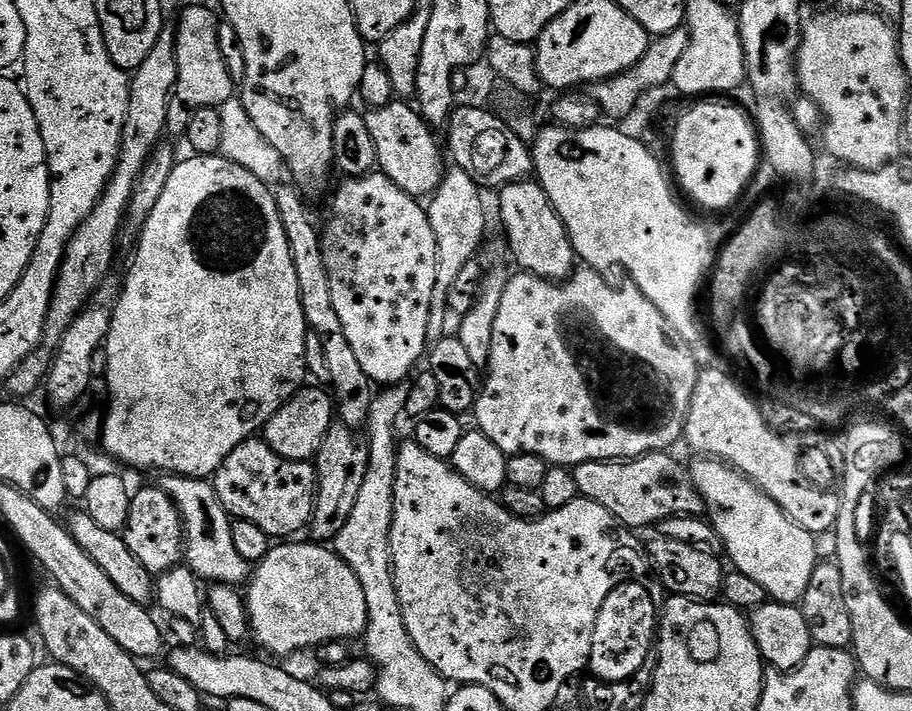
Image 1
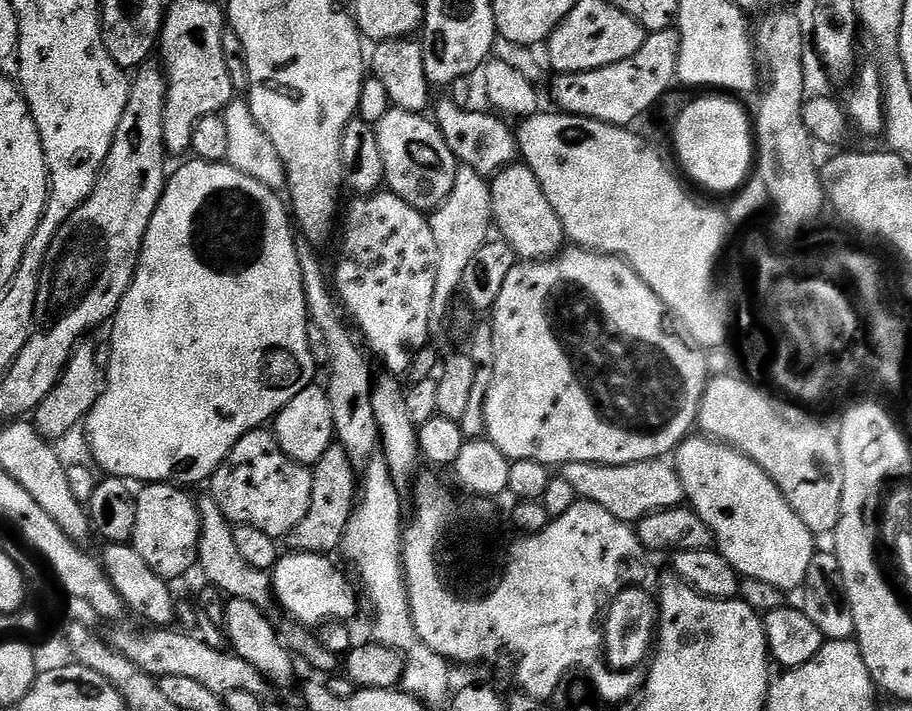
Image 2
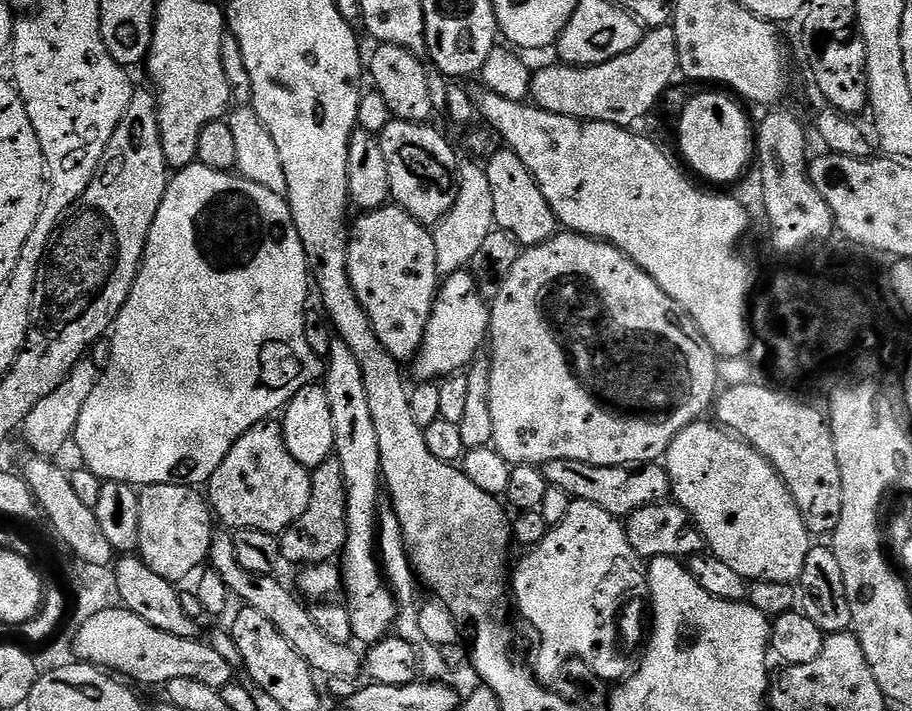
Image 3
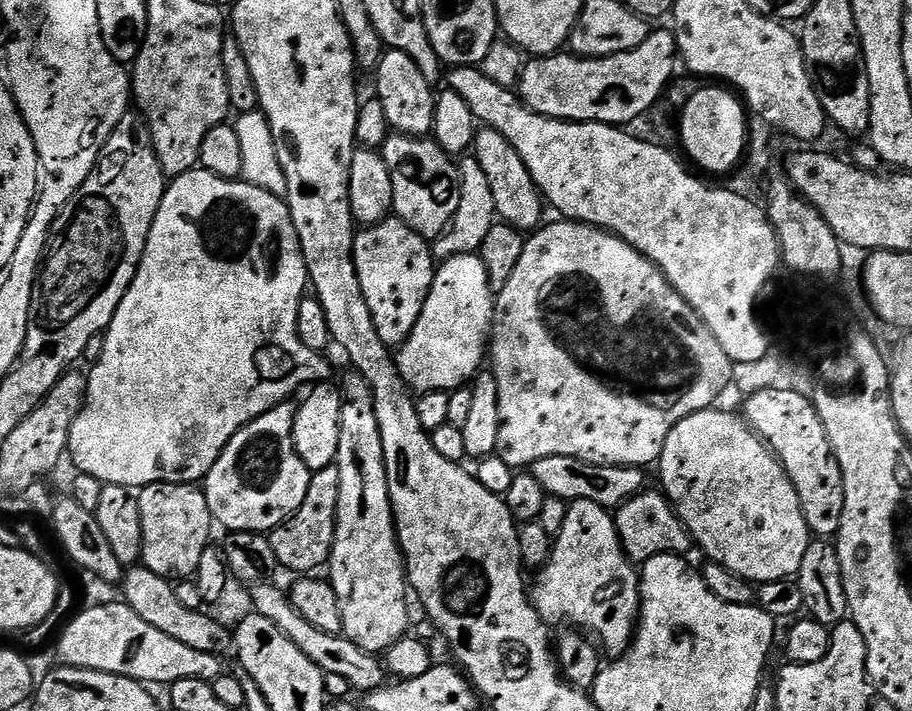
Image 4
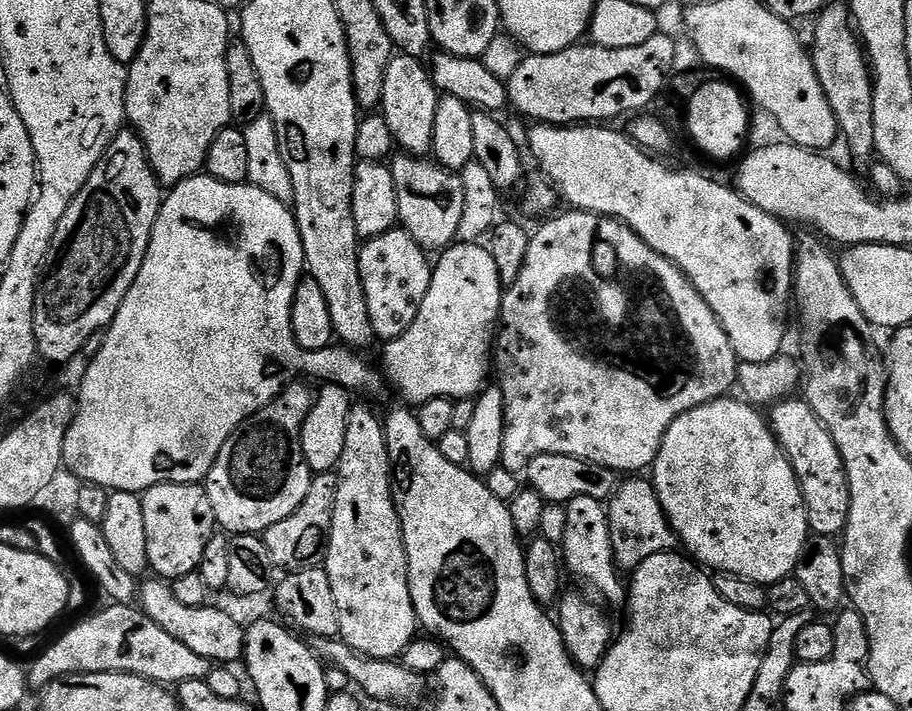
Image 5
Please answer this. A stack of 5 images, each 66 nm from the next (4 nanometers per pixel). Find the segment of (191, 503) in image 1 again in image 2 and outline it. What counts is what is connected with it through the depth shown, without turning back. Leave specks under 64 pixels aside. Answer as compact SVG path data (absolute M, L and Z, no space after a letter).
M201 499L199 505L200 541L196 555L199 571L204 571L204 576L208 579L207 583L225 597L242 602L254 602L254 606L267 609L268 603L271 605L274 600L271 571L258 570L250 566L246 558L242 558L242 553L238 551L238 546L234 543L232 533L234 526L224 517L222 510L213 500Z

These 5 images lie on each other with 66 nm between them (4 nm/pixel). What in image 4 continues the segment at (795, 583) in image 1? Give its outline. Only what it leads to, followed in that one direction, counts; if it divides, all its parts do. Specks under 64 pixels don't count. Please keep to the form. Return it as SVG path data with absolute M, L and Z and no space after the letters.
M713 406L690 414L670 430L670 438L666 438L658 461L659 487L691 534L693 545L701 548L711 563L726 566L726 570L756 586L795 577L810 542L798 490L794 490L794 482L790 482L779 458L752 431L743 415L736 413L735 416L732 412L719 412L718 409Z

